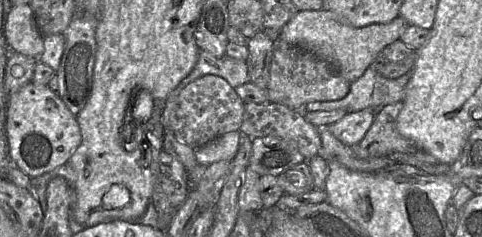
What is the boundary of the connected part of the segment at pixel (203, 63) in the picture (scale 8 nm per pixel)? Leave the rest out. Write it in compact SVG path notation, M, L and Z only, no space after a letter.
M200 50L194 68L176 89L182 91L190 82L208 74L224 78L234 89L250 81L247 61L234 59L228 55L216 57L208 51Z

